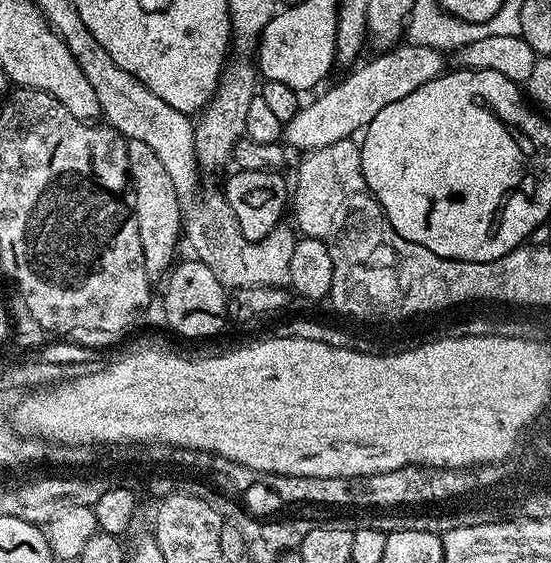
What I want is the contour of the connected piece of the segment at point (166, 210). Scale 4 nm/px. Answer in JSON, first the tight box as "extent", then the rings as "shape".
{"extent":[126,139,184,283],"shape":[[[130,139],[126,142],[126,150],[132,182],[132,204],[140,227],[144,267],[151,282],[158,283],[170,273],[175,264],[174,252],[178,249],[178,237],[180,241],[180,234],[184,229],[184,206],[172,183],[172,175],[168,175],[168,167],[160,163],[156,151],[152,151],[148,143]]]}

